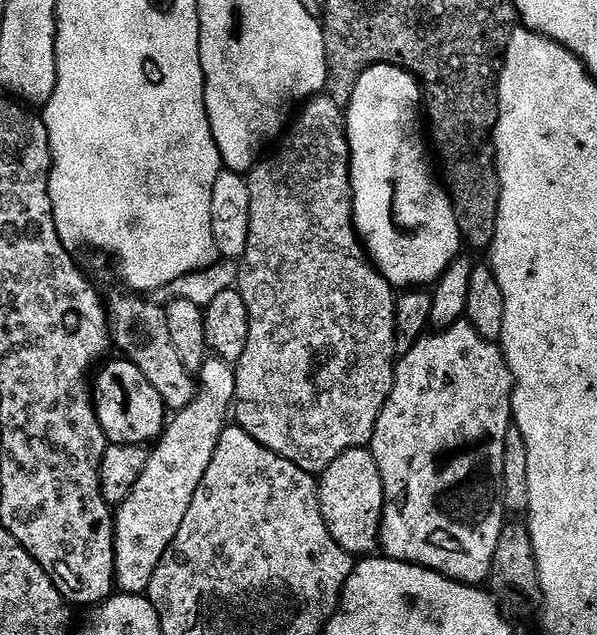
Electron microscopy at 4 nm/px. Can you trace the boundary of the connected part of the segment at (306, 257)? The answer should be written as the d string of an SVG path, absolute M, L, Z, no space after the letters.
M320 93L314 99L306 100L301 110L303 112L300 115L298 112L294 116L285 134L278 140L279 151L273 152L271 156L268 154L260 158L249 173L251 184L249 241L245 245L245 253L241 256L239 263L237 284L249 315L249 341L245 341L245 353L241 353L238 363L234 364L236 395L233 403L233 419L245 433L249 433L249 437L265 445L265 449L285 457L285 461L293 461L293 465L318 477L322 475L324 469L333 465L333 461L337 461L337 457L341 457L341 453L349 449L367 447L370 444L373 429L377 425L377 417L381 417L381 409L385 409L385 401L389 393L393 393L397 362L393 317L395 316L397 291L389 280L375 268L355 229L353 197L351 196L351 150L347 140L344 108L338 107L325 93Z

